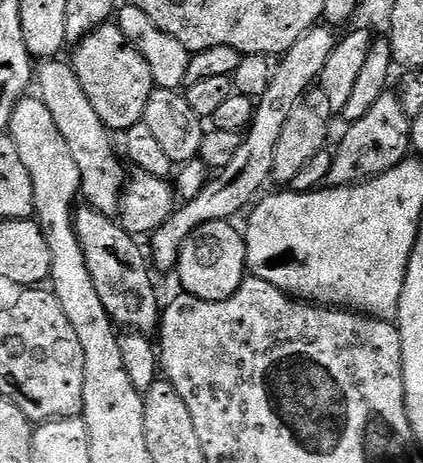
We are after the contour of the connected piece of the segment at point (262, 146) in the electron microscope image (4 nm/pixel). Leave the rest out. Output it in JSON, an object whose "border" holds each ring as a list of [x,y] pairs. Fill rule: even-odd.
{"border":[[[317,25],[303,34],[290,50],[281,56],[273,68],[270,86],[255,102],[252,119],[230,161],[208,181],[196,198],[183,202],[158,230],[152,232],[148,251],[151,264],[153,261],[158,270],[171,272],[175,268],[177,260],[180,259],[181,246],[194,229],[215,220],[231,220],[234,218],[232,216],[241,210],[242,213],[257,198],[256,193],[260,187],[269,182],[279,134],[282,133],[290,113],[303,100],[301,97],[306,89],[317,82],[328,56],[336,48],[338,39],[333,33],[335,32],[331,28]]]}

